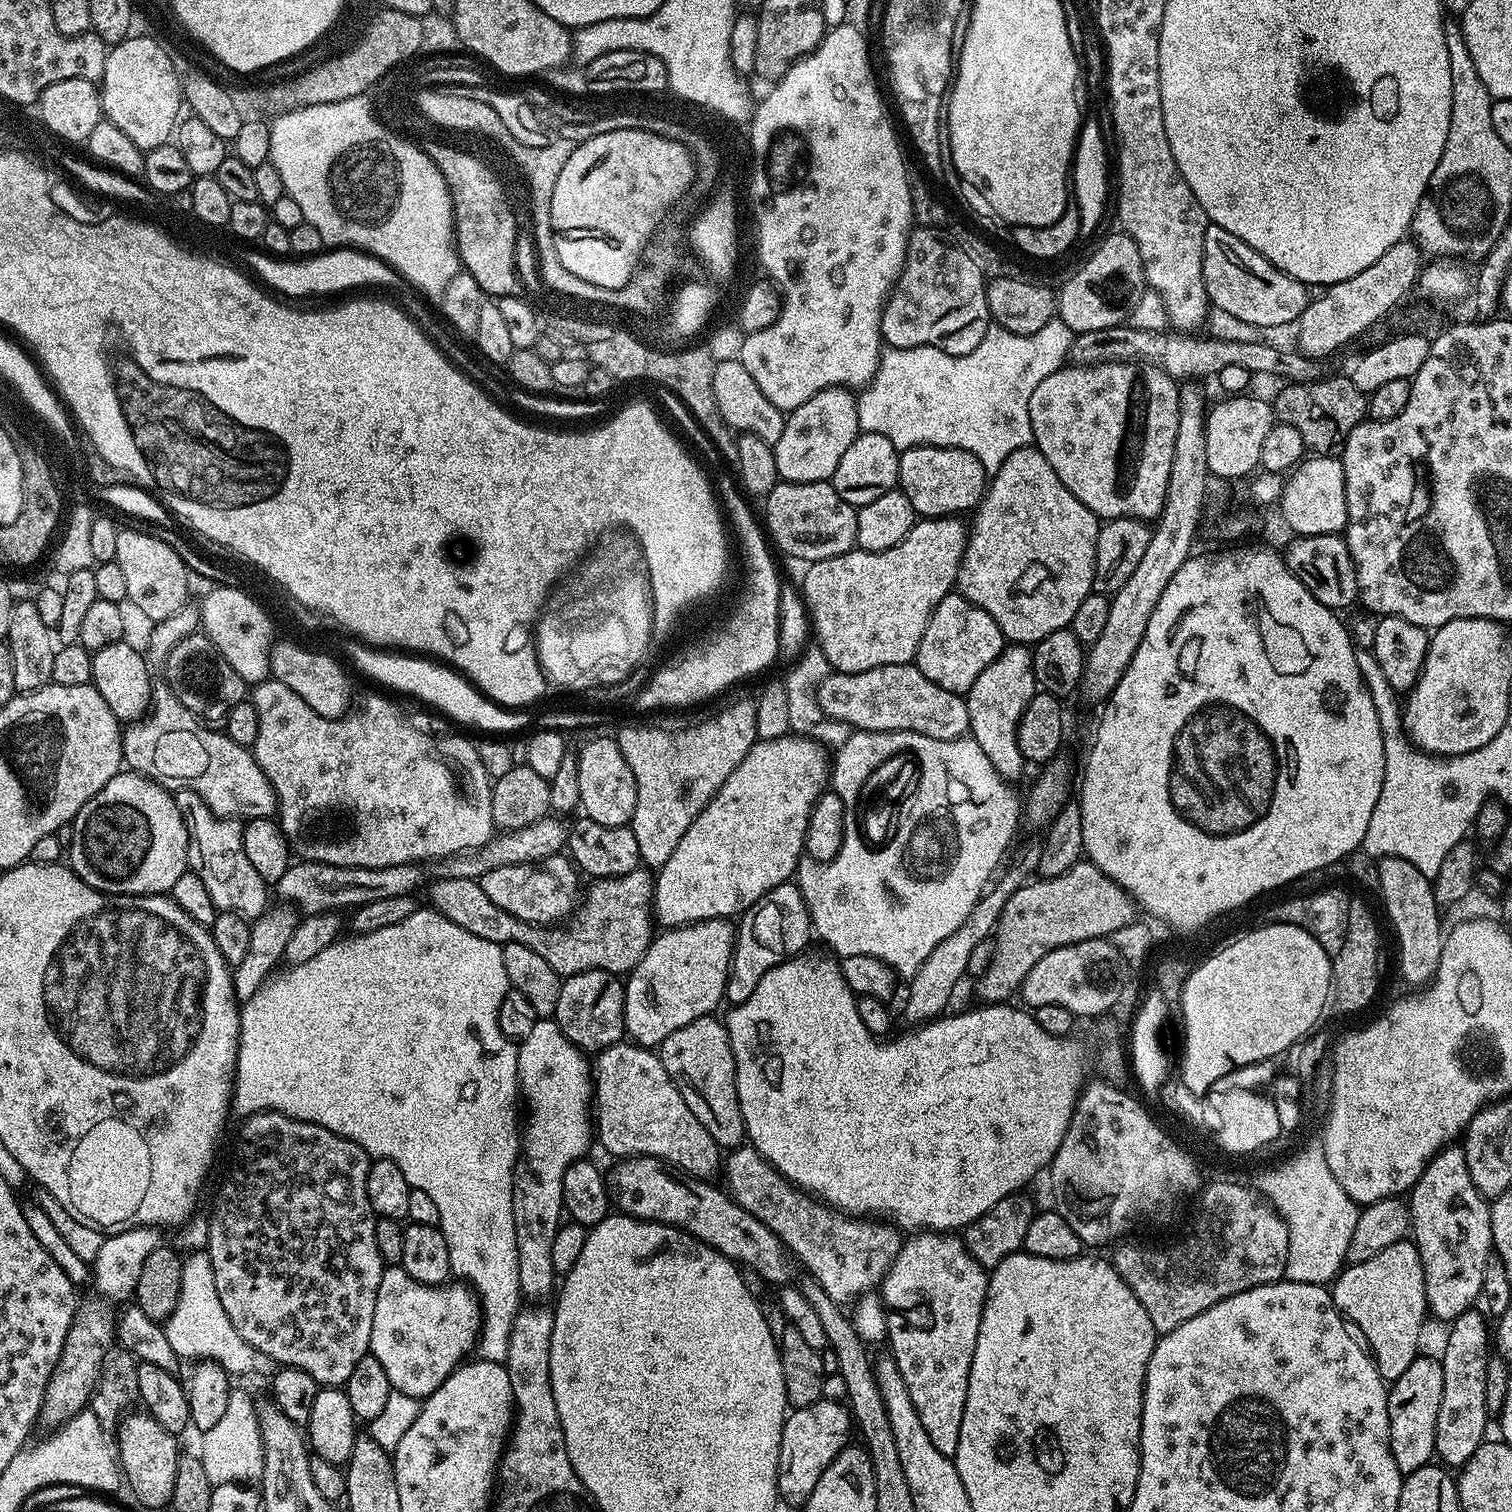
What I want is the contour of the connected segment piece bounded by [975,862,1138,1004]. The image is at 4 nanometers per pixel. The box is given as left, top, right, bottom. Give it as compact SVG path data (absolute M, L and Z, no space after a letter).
M1091 862L1075 864L1066 870L1066 874L1026 882L1010 894L998 918L992 960L975 981L977 994L981 996L981 1001L990 1004L1007 1001L1011 992L1019 993L1026 974L1030 974L1033 966L1050 954L1050 950L1083 940L1112 938L1116 931L1134 920L1135 912L1138 908L1128 891Z

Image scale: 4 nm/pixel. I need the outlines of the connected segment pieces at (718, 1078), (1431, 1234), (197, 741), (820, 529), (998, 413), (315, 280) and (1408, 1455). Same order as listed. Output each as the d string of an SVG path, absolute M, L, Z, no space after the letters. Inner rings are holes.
M709 1014L674 1030L658 1045L658 1055L674 1086L681 1092L686 1106L690 1106L694 1118L706 1126L710 1138L721 1149L731 1150L745 1143L744 1119L736 1089L736 1063L732 1043L723 1019L715 1020Z
M1449 1146L1441 1148L1436 1157L1426 1166L1426 1170L1418 1178L1418 1182L1410 1189L1410 1232L1414 1237L1416 1248L1420 1252L1420 1261L1424 1264L1424 1285L1426 1286L1426 1302L1428 1303L1429 1313L1440 1320L1451 1322L1458 1319L1464 1312L1469 1311L1475 1305L1476 1299L1480 1296L1482 1290L1482 1269L1488 1255L1494 1251L1492 1247L1492 1209L1489 1201L1474 1186L1470 1178L1470 1170L1466 1166L1466 1154L1463 1147Z
M160 682L152 689L152 703L139 720L123 729L124 764L133 772L169 790L189 788L221 818L272 818L277 815L276 792L249 749L238 746L223 731L211 732Z
M780 480L774 486L774 490L770 490L767 496L763 497L762 504L764 504L762 524L770 537L771 543L775 547L777 544L786 555L793 556L796 560L815 562L841 556L856 548L857 509L853 508L850 502L846 502L846 498L842 498L842 494L838 494L838 490L834 490L834 486L829 481L790 482L789 480Z
M1053 318L1034 334L1014 334L999 326L989 327L982 342L978 342L976 349L965 356L951 356L930 346L885 347L880 353L880 365L876 367L872 381L859 393L856 401L860 431L890 438L898 450L917 448L923 444L961 448L974 454L974 458L982 462L985 472L995 474L1014 450L1022 450L1033 443L1030 394L1034 394L1042 378L1050 378L1050 374L1065 367L1073 339L1070 326L1059 318Z
M331 249L317 256L303 258L277 258L260 252L248 253L247 264L265 281L262 282L269 289L274 288L282 294L296 298L332 294L368 284L394 288L404 282L403 276L395 268L360 249Z
M1417 1355L1414 1362L1410 1362L1410 1367L1402 1373L1402 1378L1391 1381L1388 1388L1388 1437L1390 1438L1390 1450L1394 1454L1394 1462L1398 1462L1398 1470L1402 1474L1407 1474L1418 1470L1422 1466L1430 1463L1433 1457L1436 1456L1436 1427L1438 1426L1438 1406L1442 1406L1442 1386L1444 1385L1444 1366L1439 1359L1436 1360L1432 1356Z

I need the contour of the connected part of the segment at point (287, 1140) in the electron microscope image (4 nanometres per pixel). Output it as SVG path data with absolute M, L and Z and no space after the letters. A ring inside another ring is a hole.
M261 1110L251 1113L243 1121L244 1124L240 1128L240 1141L236 1144L236 1157L232 1160L232 1169L228 1172L228 1177L220 1184L220 1189L216 1192L216 1201L212 1204L212 1217L208 1220L208 1245L206 1251L210 1262L214 1266L214 1286L218 1290L218 1302L222 1302L222 1310L226 1310L226 1318L230 1318L230 1322L234 1326L234 1330L238 1330L238 1334L242 1334L242 1338L250 1346L254 1346L256 1352L261 1352L268 1356L269 1361L275 1362L277 1365L297 1368L306 1374L310 1374L310 1378L314 1378L316 1383L321 1386L343 1386L350 1378L354 1365L370 1352L370 1330L374 1326L374 1298L378 1294L378 1282L382 1278L385 1270L383 1258L378 1254L378 1242L374 1242L374 1226L377 1222L377 1215L372 1211L370 1206L370 1198L366 1194L366 1178L368 1177L368 1165L370 1157L366 1150L362 1150L362 1146L358 1146L353 1140L347 1140L344 1136L334 1134L330 1130L326 1130L322 1126L318 1126L314 1122L306 1122L305 1120L295 1120L281 1112L271 1110Z

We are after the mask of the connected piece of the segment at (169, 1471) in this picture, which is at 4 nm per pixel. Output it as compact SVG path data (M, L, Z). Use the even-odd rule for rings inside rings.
M140 1410L137 1416L125 1415L118 1428L118 1464L123 1479L132 1487L136 1500L144 1508L165 1508L172 1503L174 1478L178 1474L178 1458L181 1449L176 1449L177 1437L172 1436L147 1411Z

